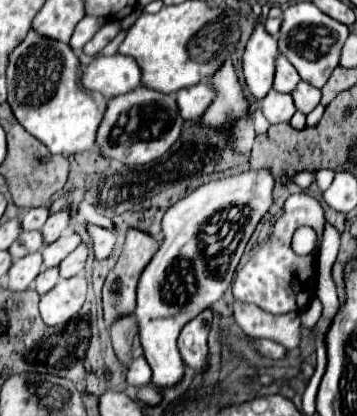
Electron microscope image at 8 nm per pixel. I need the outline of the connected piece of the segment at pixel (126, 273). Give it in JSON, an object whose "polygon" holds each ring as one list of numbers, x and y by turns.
{"polygon":[[129,228,127,230,123,254,121,254,119,262,115,264,115,268,109,272,109,276,105,280,105,286,103,286,103,306,105,306,107,326,111,326,111,322,115,318,119,318,119,314,131,314,135,310,137,282,139,282,139,276,145,270,147,262,151,262,151,258,155,256,155,250,159,250,159,242,155,242,153,236,149,236,147,232,143,232,139,228]]}

